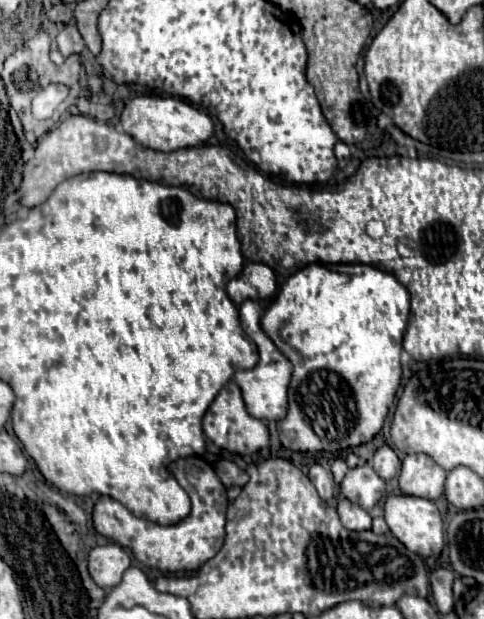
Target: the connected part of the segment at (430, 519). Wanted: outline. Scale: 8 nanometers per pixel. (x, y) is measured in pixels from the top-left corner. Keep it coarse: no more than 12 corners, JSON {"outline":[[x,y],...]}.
{"outline":[[389,496],[385,522],[407,550],[439,556],[445,528],[435,502]]}

